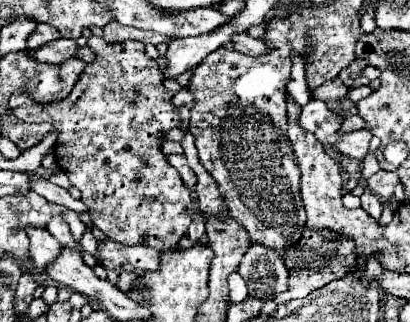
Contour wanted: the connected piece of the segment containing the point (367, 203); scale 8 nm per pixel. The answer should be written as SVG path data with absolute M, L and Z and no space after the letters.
M366 189L360 199L362 199L362 209L364 209L372 219L380 219L380 213L382 213L382 203L380 203L380 199L378 199L370 189Z

